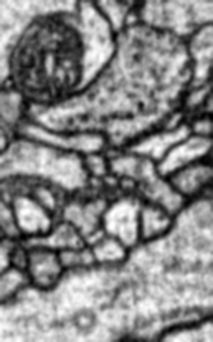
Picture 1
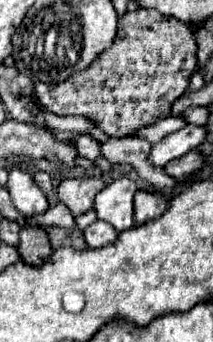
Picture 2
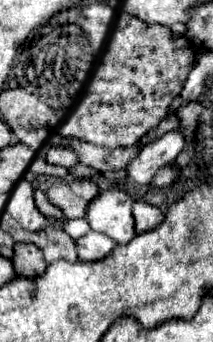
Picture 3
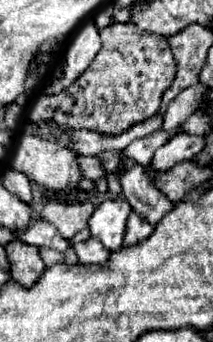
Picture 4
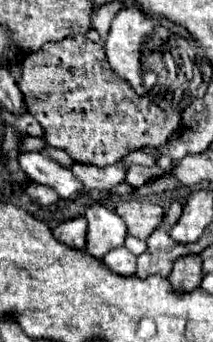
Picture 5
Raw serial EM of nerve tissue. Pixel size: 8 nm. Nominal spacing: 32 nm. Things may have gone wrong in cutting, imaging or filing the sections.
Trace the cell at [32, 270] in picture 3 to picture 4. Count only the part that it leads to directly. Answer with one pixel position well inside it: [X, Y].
[27, 266]

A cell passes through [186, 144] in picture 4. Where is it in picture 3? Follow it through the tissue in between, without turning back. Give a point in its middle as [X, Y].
[168, 149]

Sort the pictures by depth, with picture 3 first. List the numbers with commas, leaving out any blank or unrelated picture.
3, 5, 2, 1, 4

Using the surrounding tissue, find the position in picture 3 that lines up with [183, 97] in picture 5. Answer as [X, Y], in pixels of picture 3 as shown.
[47, 95]

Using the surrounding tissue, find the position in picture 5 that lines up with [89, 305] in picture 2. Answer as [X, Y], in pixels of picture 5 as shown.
[129, 332]

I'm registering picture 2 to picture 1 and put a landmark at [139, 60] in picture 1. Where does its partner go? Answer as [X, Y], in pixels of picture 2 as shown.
[141, 45]

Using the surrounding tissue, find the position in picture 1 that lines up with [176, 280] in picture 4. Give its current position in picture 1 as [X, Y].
[194, 274]

